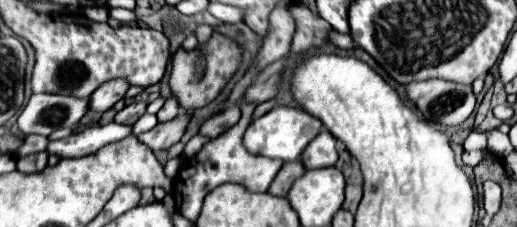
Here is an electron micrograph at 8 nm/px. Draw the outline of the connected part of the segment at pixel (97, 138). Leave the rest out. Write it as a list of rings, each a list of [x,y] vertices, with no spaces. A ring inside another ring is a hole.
[[[110,122],[106,126],[90,126],[90,128],[84,128],[78,134],[70,134],[68,138],[50,142],[46,152],[54,154],[58,158],[88,156],[88,154],[96,152],[98,148],[102,148],[110,142],[116,142],[116,140],[130,136],[130,130],[132,130],[130,126],[116,124],[116,122]]]

